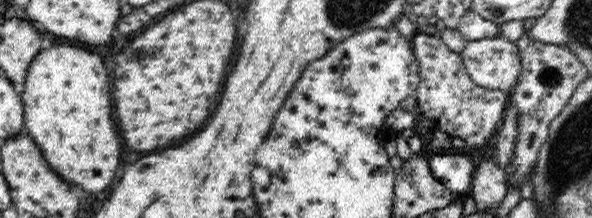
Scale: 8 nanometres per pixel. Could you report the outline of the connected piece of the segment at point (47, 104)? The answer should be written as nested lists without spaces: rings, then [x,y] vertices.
[[[59,42],[43,48],[30,62],[25,82],[20,86],[24,108],[24,127],[35,143],[43,149],[49,165],[66,181],[75,180],[91,194],[107,188],[119,164],[119,136],[115,132],[111,110],[111,80],[103,58],[97,52]]]

